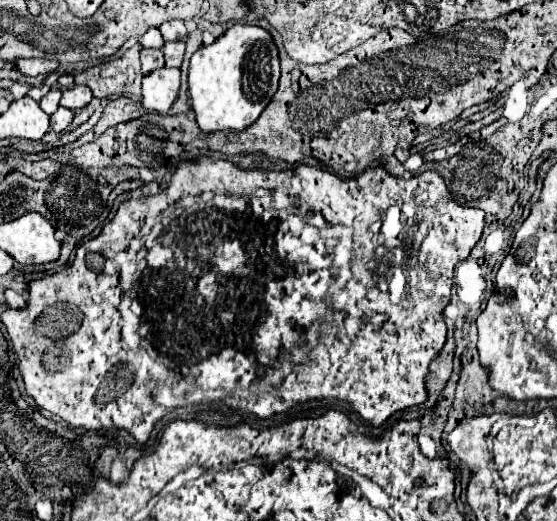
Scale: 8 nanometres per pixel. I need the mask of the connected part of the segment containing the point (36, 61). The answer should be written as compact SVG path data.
M28 58L28 60L18 60L16 70L26 74L26 76L38 76L38 74L50 74L58 68L58 60L48 60L48 58Z

